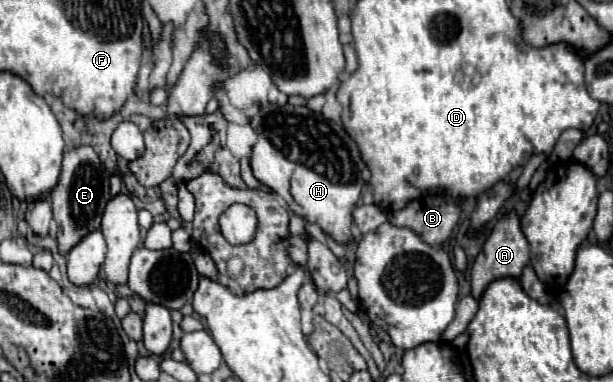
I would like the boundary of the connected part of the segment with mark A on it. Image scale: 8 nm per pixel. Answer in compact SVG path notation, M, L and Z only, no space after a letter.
M511 209L505 217L501 217L493 231L489 233L481 253L477 255L473 267L471 267L471 291L473 291L473 297L479 299L481 293L485 291L487 283L499 279L499 277L519 277L523 267L529 263L529 243L521 231L521 223L519 223L519 217L515 213L515 209Z

